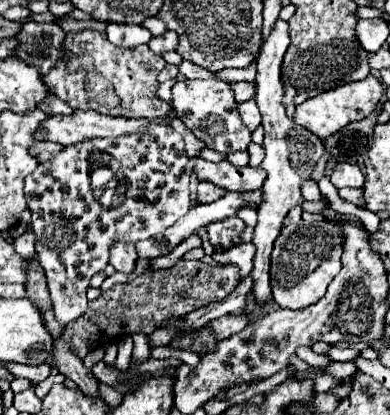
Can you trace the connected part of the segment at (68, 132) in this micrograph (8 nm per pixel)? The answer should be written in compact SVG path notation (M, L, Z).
M73 111L71 115L47 115L39 131L35 131L35 139L73 145L93 137L119 137L147 131L149 123L143 119L109 117L97 111Z

